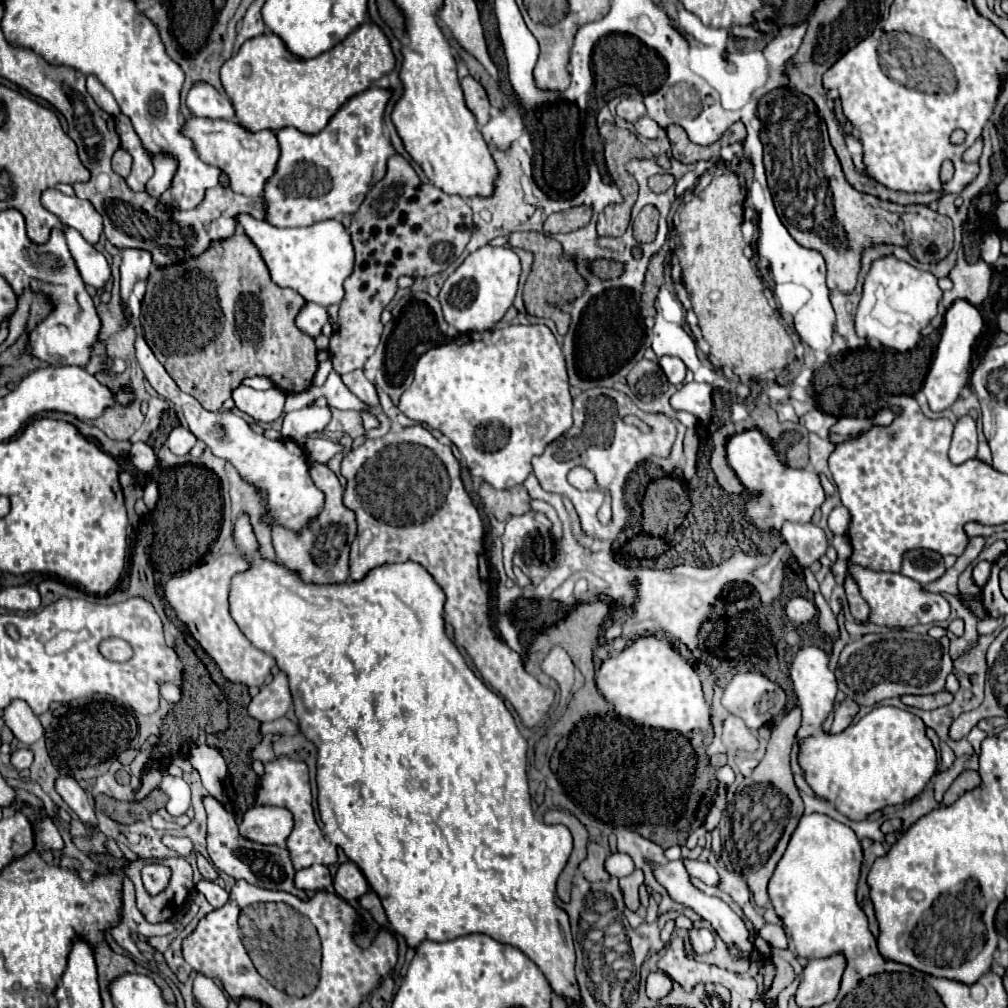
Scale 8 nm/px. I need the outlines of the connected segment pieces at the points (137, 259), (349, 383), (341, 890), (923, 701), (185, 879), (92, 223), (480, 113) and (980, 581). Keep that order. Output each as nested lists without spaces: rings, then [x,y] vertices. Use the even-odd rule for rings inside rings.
[[[124,249],[122,251],[122,265],[120,265],[120,289],[122,299],[128,303],[128,295],[138,279],[146,279],[152,267],[152,255],[144,249]]]
[[[356,369],[352,373],[346,373],[342,377],[344,385],[366,405],[370,407],[380,407],[380,399],[378,399],[378,391],[376,391],[376,385],[374,381],[370,381],[362,369]]]
[[[346,861],[338,867],[338,873],[334,877],[334,889],[342,899],[348,899],[350,903],[354,903],[368,891],[368,883],[356,865]]]
[[[944,689],[944,691],[940,691],[940,693],[922,695],[922,697],[904,695],[904,697],[902,697],[902,703],[908,705],[908,707],[916,707],[916,709],[938,709],[938,707],[942,707],[942,705],[952,703],[952,699],[954,699],[954,695]]]
[[[182,857],[163,859],[162,864],[172,871],[170,889],[190,889],[190,892],[194,889],[192,867],[188,865],[186,859],[182,859]]]
[[[46,189],[42,193],[42,205],[64,225],[80,231],[90,245],[98,243],[102,235],[102,215],[92,207],[92,203],[78,197],[68,197],[58,189]]]
[[[470,75],[464,77],[460,83],[462,83],[462,91],[464,91],[464,97],[466,97],[468,109],[476,115],[480,127],[486,125],[488,119],[490,119],[490,99],[488,99],[486,89]]]
[[[978,561],[978,565],[974,567],[974,571],[972,571],[972,581],[974,581],[974,585],[978,585],[978,587],[984,587],[984,583],[988,581],[988,577],[990,577],[990,563],[988,561]]]

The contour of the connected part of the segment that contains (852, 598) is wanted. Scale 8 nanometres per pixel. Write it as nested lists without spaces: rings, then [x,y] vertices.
[[[846,573],[844,589],[846,589],[850,613],[856,619],[856,623],[868,623],[870,621],[870,605],[862,599],[862,595],[858,591],[858,583],[854,579],[850,579],[850,573]]]

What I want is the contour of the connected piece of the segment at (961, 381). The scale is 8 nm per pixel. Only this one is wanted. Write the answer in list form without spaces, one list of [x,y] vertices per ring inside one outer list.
[[[962,299],[954,301],[952,307],[946,311],[942,337],[940,337],[940,343],[938,343],[938,349],[936,349],[936,357],[934,357],[934,363],[928,371],[928,375],[926,375],[924,387],[922,387],[932,411],[948,409],[958,399],[962,387],[968,383],[972,345],[978,339],[978,335],[982,331],[982,325],[984,325],[984,321],[982,321],[980,311],[968,301],[962,301]]]

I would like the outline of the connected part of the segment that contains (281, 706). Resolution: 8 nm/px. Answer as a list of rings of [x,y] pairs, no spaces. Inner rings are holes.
[[[278,671],[270,683],[260,687],[260,693],[250,701],[248,711],[258,721],[274,721],[292,707],[292,695],[288,689],[288,677]]]

